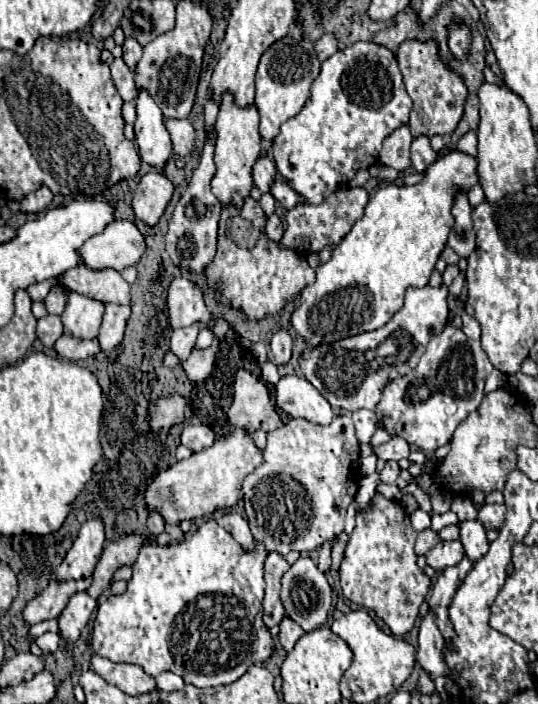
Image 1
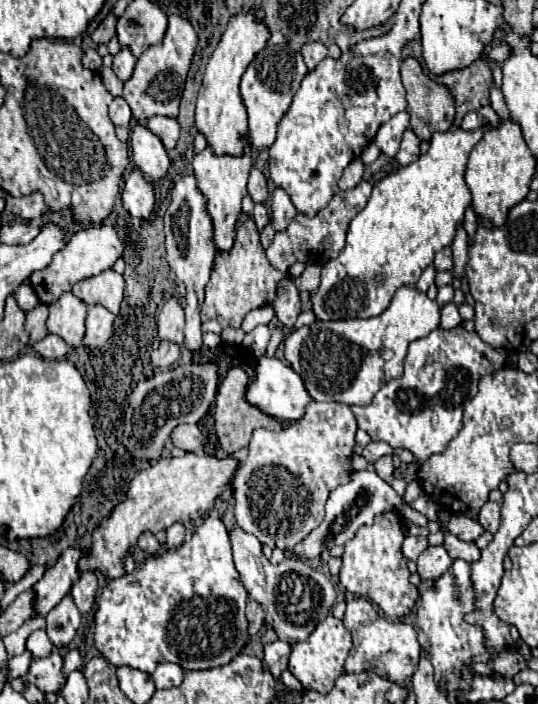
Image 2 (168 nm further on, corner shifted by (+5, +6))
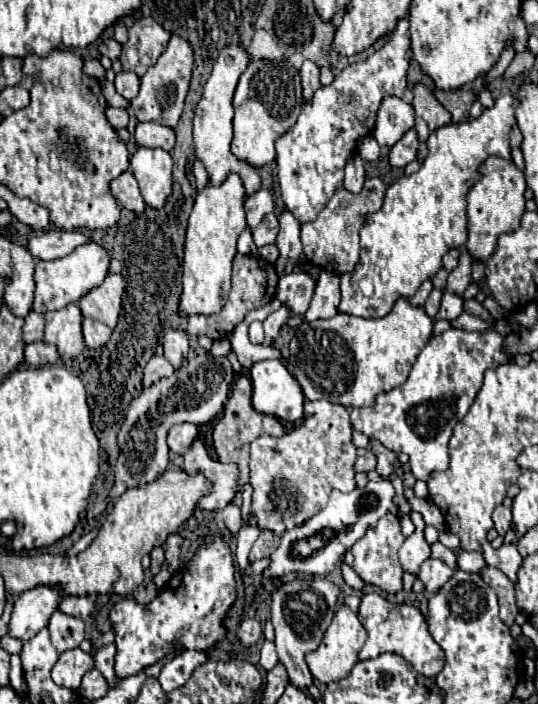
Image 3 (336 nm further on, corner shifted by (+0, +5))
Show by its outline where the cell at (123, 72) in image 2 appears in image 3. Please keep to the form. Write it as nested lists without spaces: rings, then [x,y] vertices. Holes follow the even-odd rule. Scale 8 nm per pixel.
[[[121,71],[115,77],[115,89],[119,95],[123,95],[127,101],[131,101],[139,93],[139,77],[129,71]]]

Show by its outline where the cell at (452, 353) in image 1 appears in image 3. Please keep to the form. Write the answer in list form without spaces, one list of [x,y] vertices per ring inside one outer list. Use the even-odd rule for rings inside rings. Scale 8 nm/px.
[[[451,327],[443,335],[429,339],[405,383],[389,393],[377,395],[371,407],[351,409],[351,427],[353,431],[379,439],[395,453],[407,453],[413,477],[427,481],[431,473],[449,467],[447,443],[451,431],[475,401],[485,369],[507,361],[509,357],[503,351],[503,337],[499,333],[469,333]]]

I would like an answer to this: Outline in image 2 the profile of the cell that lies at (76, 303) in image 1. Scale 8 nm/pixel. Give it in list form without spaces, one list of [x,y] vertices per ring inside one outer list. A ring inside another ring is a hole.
[[[66,292],[48,308],[50,308],[50,316],[46,322],[48,330],[64,338],[66,344],[74,348],[80,346],[86,332],[88,306],[80,298],[76,298],[72,292]]]

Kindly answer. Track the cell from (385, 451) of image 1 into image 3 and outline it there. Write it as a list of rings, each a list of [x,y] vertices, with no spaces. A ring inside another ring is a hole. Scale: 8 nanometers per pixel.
[[[367,453],[365,457],[357,457],[353,469],[355,469],[357,473],[367,473],[367,471],[371,471],[373,467],[375,467],[375,455]]]

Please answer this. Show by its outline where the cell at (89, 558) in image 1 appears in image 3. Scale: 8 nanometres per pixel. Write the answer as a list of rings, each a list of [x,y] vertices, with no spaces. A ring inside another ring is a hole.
[[[35,587],[31,591],[25,591],[13,603],[7,635],[21,641],[35,637],[37,631],[49,623],[51,615],[57,611],[59,601],[61,595],[55,591],[55,587]]]

